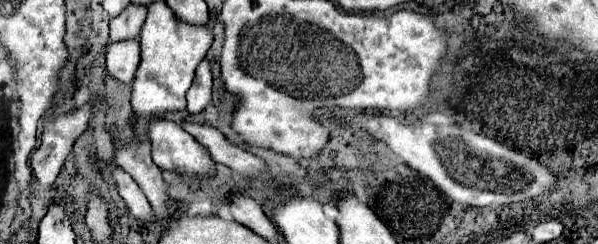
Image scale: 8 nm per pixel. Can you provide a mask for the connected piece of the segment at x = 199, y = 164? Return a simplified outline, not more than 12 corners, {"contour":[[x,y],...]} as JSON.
{"contour":[[152,118],[152,160],[208,176],[208,152],[178,124]]}

